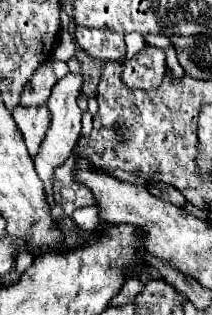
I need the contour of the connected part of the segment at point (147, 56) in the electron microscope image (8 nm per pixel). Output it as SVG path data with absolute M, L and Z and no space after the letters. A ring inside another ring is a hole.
M147 46L139 54L135 54L131 60L125 62L121 78L133 90L135 88L151 90L161 84L165 72L167 72L165 52L161 48Z

